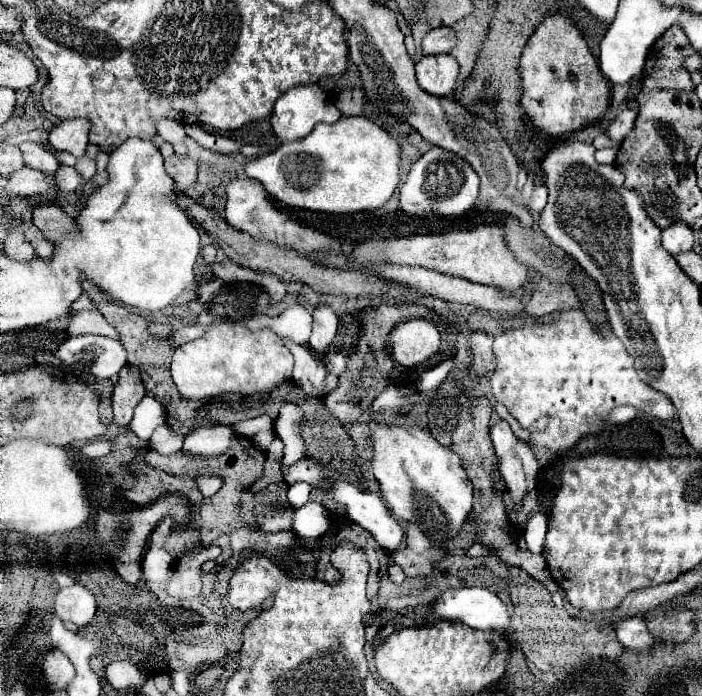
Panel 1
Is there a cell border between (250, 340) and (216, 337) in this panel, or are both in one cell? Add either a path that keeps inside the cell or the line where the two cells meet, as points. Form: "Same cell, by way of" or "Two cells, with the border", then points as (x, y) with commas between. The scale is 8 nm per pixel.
Same cell, by way of (233, 340)

